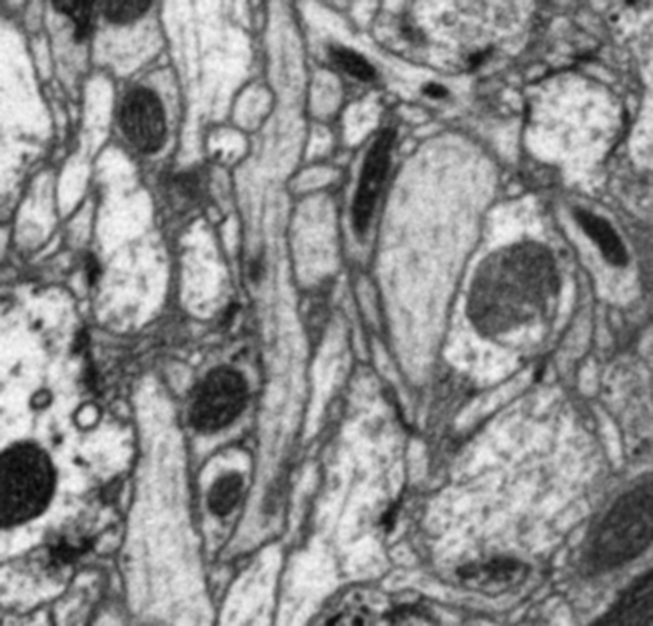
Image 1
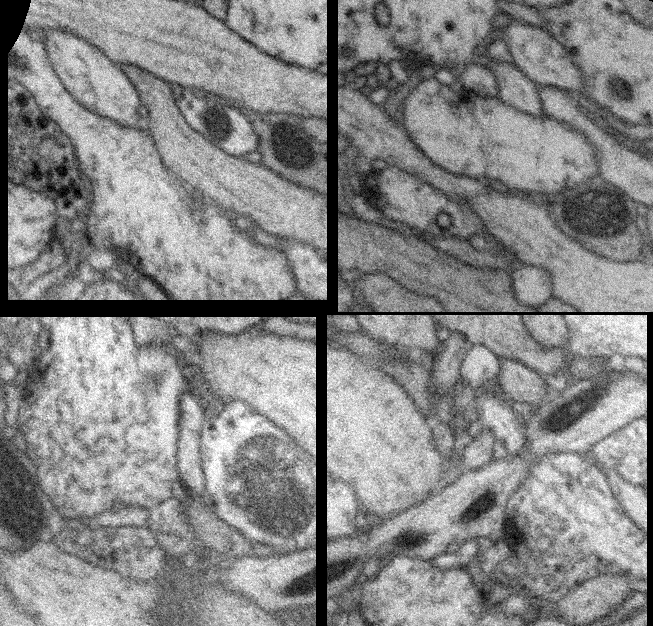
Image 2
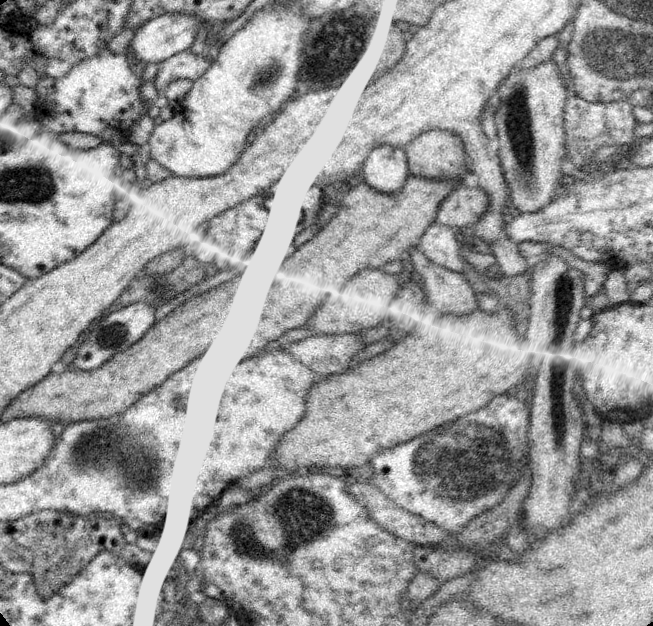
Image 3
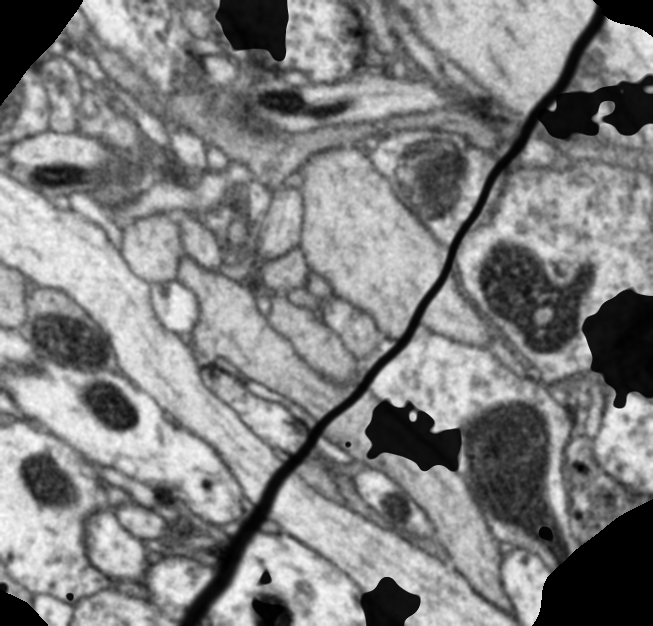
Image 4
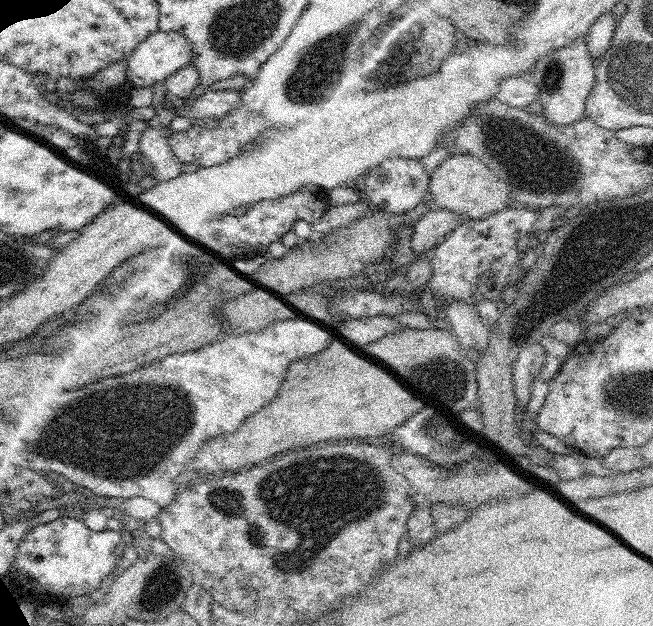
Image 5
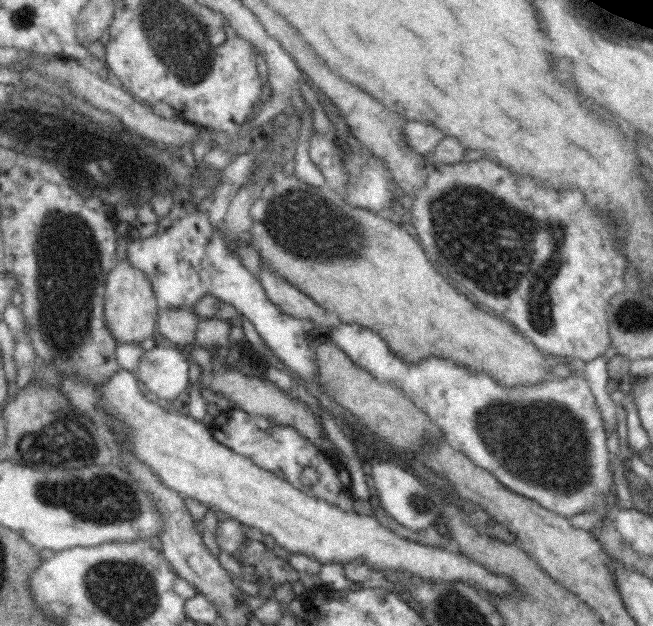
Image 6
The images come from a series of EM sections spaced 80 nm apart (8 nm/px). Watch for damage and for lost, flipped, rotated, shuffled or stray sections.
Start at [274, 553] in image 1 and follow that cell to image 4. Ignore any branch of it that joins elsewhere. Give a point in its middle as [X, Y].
[536, 596]

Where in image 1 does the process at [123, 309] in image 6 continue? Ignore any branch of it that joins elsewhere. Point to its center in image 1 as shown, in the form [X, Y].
[253, 103]

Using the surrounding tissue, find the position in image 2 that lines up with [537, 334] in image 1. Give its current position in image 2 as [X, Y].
[221, 492]

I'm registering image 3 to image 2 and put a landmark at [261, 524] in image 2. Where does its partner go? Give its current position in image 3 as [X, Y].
[491, 492]

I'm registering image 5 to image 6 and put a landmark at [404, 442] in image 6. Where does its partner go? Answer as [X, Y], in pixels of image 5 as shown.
[207, 313]

